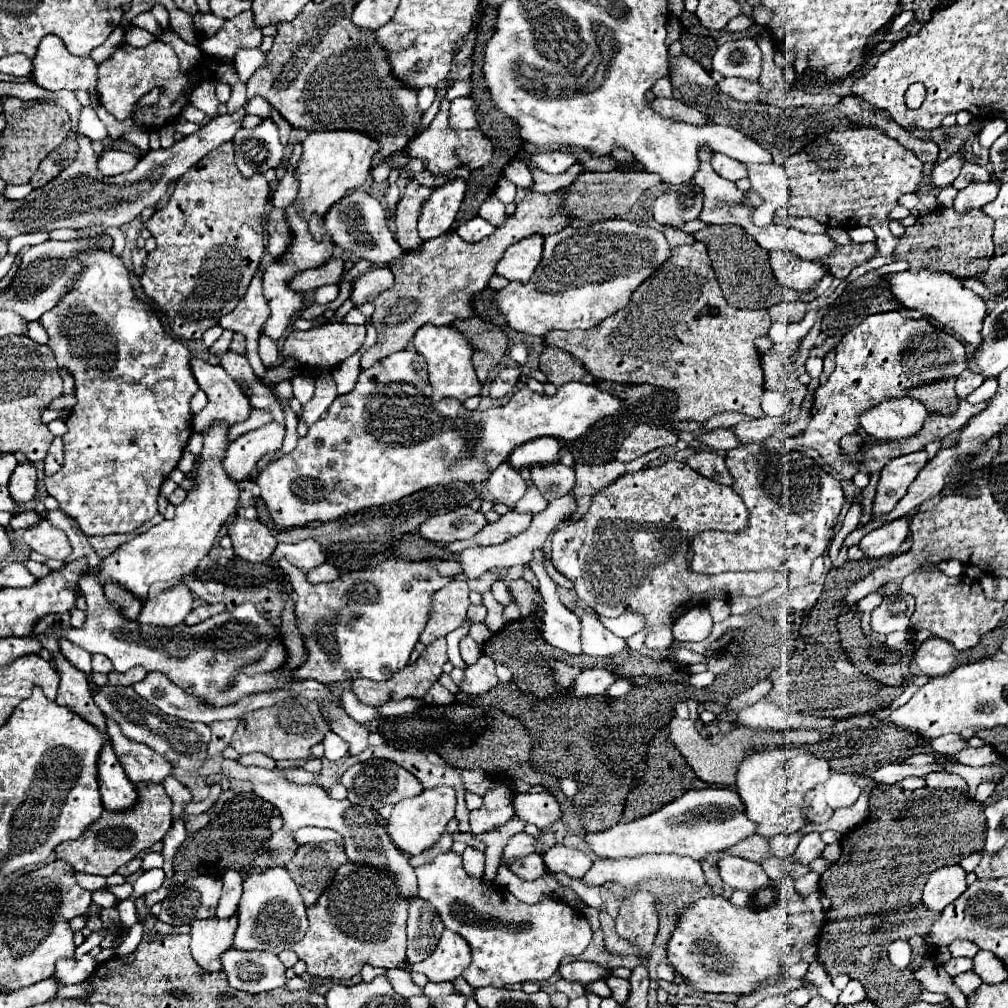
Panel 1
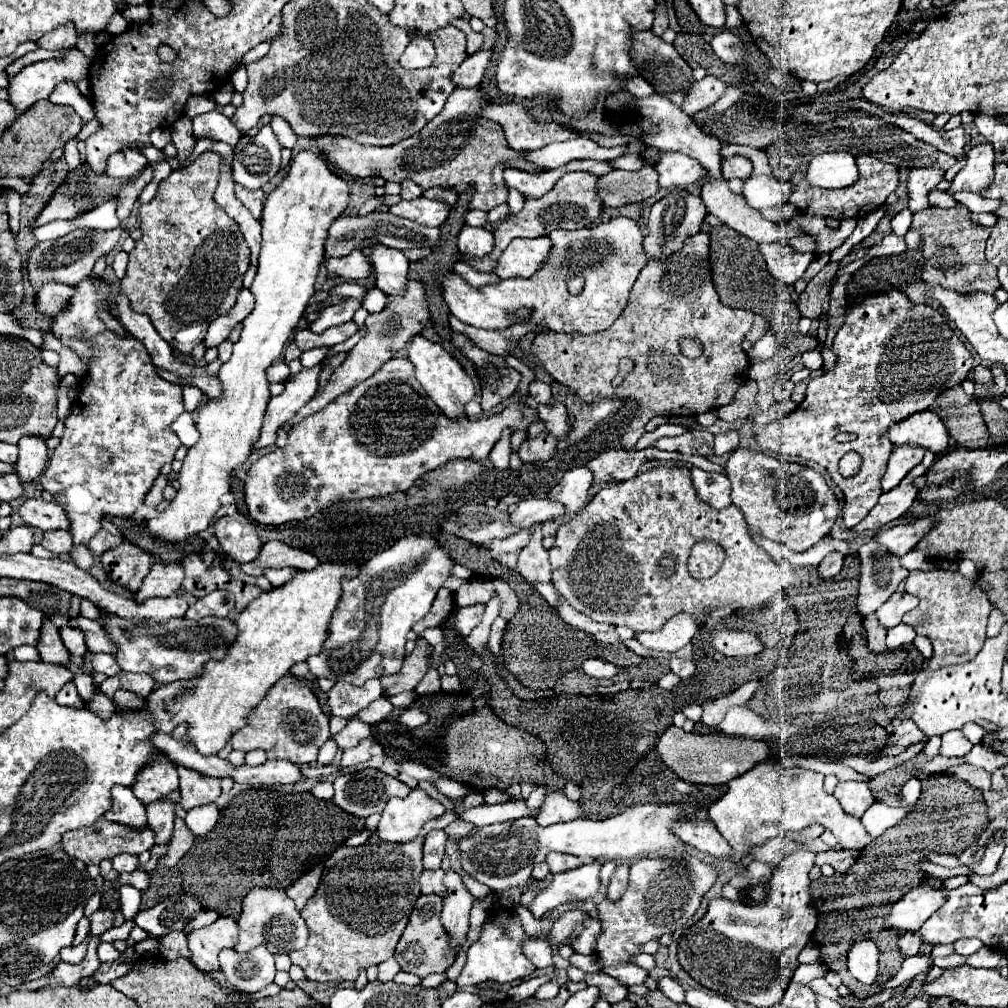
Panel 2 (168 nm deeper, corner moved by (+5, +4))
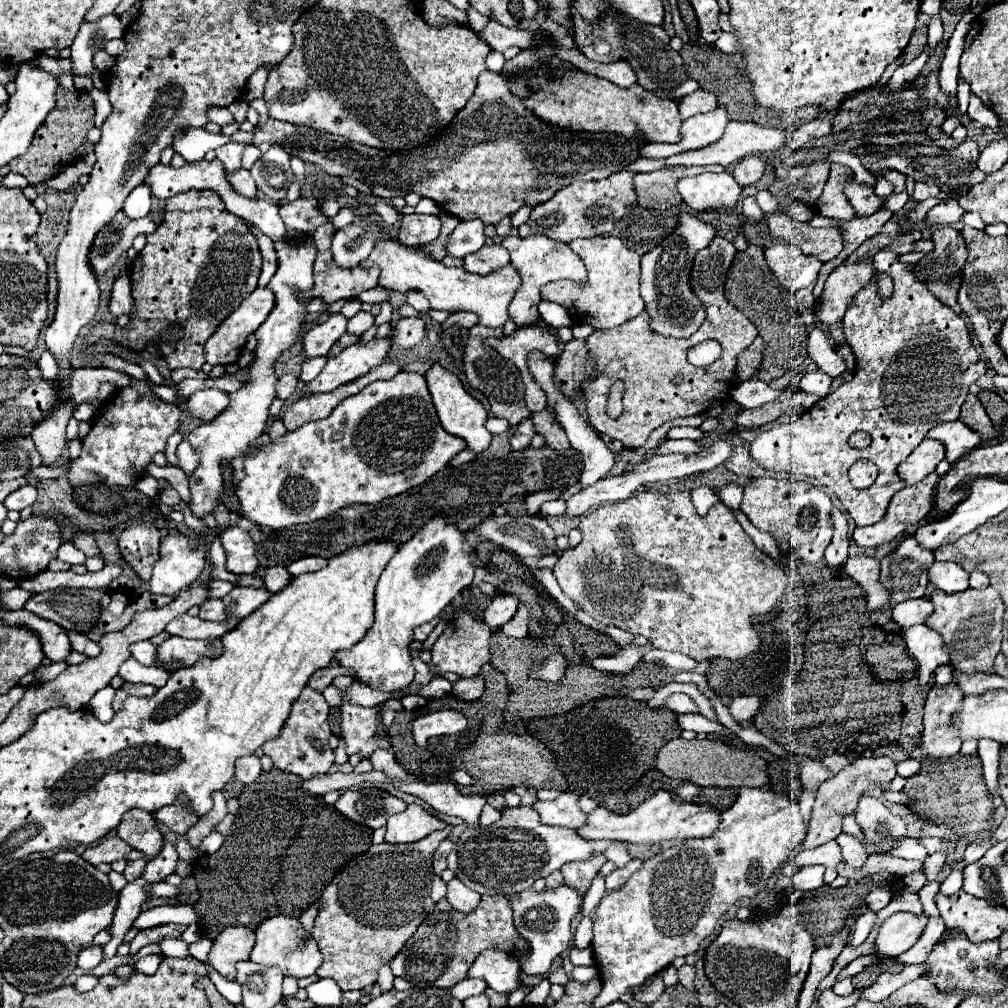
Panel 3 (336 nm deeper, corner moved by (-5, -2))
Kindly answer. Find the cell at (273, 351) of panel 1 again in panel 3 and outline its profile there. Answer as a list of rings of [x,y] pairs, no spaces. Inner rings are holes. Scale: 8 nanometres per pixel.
[[[284,374],[280,376],[278,380],[278,398],[292,398],[294,392],[296,392],[296,386],[298,386],[298,378],[294,374]]]

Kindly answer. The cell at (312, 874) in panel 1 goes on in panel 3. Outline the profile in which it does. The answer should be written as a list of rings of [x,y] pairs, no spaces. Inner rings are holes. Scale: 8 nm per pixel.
[[[314,902],[306,912],[302,912],[302,916],[298,918],[302,924],[304,924],[304,928],[310,932],[312,930],[312,926],[314,926],[314,918],[316,918],[316,912],[318,912],[318,904],[320,902]]]

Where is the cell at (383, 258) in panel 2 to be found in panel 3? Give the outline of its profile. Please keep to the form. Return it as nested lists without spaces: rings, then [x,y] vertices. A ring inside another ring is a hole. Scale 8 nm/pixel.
[[[408,290],[408,292],[404,292],[404,296],[406,296],[406,302],[408,302],[410,306],[414,306],[416,310],[420,310],[420,312],[424,312],[424,310],[430,308],[426,296],[424,296],[420,290]]]

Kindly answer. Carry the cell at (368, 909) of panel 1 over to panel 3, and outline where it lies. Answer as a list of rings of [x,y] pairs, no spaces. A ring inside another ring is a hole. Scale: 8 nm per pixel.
[[[452,826],[432,832],[414,844],[378,844],[370,846],[364,854],[350,860],[338,876],[324,888],[320,898],[320,910],[314,922],[312,936],[318,942],[322,952],[322,966],[316,970],[318,978],[332,978],[340,990],[366,990],[376,982],[376,972],[380,966],[390,964],[392,958],[400,952],[406,940],[416,932],[416,928],[426,918],[426,912],[434,906],[430,898],[430,888],[434,880],[432,856],[438,844],[448,838]]]

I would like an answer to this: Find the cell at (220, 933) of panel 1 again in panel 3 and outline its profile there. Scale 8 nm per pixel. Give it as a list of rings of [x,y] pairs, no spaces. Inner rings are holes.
[[[242,926],[226,928],[216,936],[214,946],[208,954],[208,964],[224,978],[234,980],[236,978],[234,964],[240,960],[248,960],[252,946],[254,946],[254,932],[250,928]]]

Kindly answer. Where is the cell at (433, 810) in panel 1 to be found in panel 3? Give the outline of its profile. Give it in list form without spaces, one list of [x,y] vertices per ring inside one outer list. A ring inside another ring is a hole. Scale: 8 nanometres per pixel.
[[[408,804],[404,812],[390,816],[386,824],[386,842],[418,842],[430,832],[442,828],[446,828],[446,822],[442,822],[438,816],[426,812],[420,804]]]

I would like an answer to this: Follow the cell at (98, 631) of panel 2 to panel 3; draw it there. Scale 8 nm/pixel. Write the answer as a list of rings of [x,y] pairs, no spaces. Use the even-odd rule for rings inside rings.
[[[136,642],[132,646],[132,658],[140,664],[156,664],[156,646],[152,642]]]

